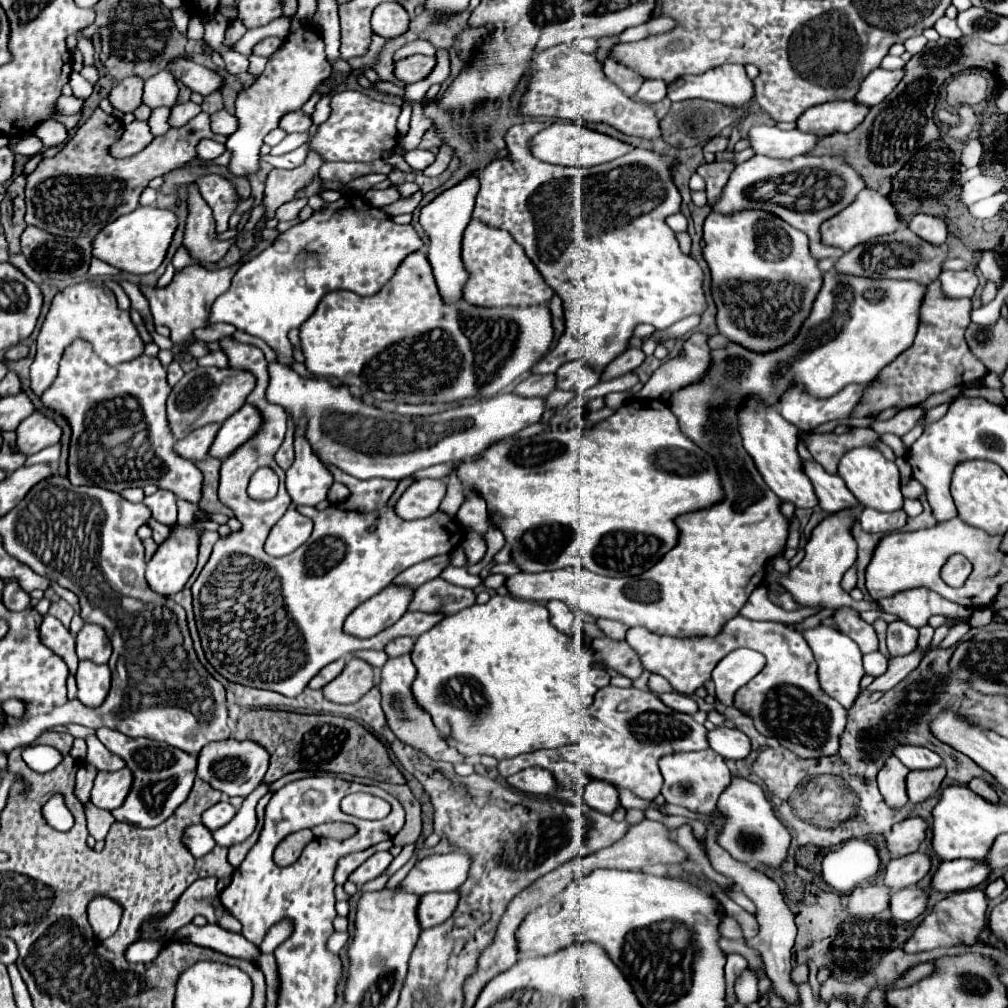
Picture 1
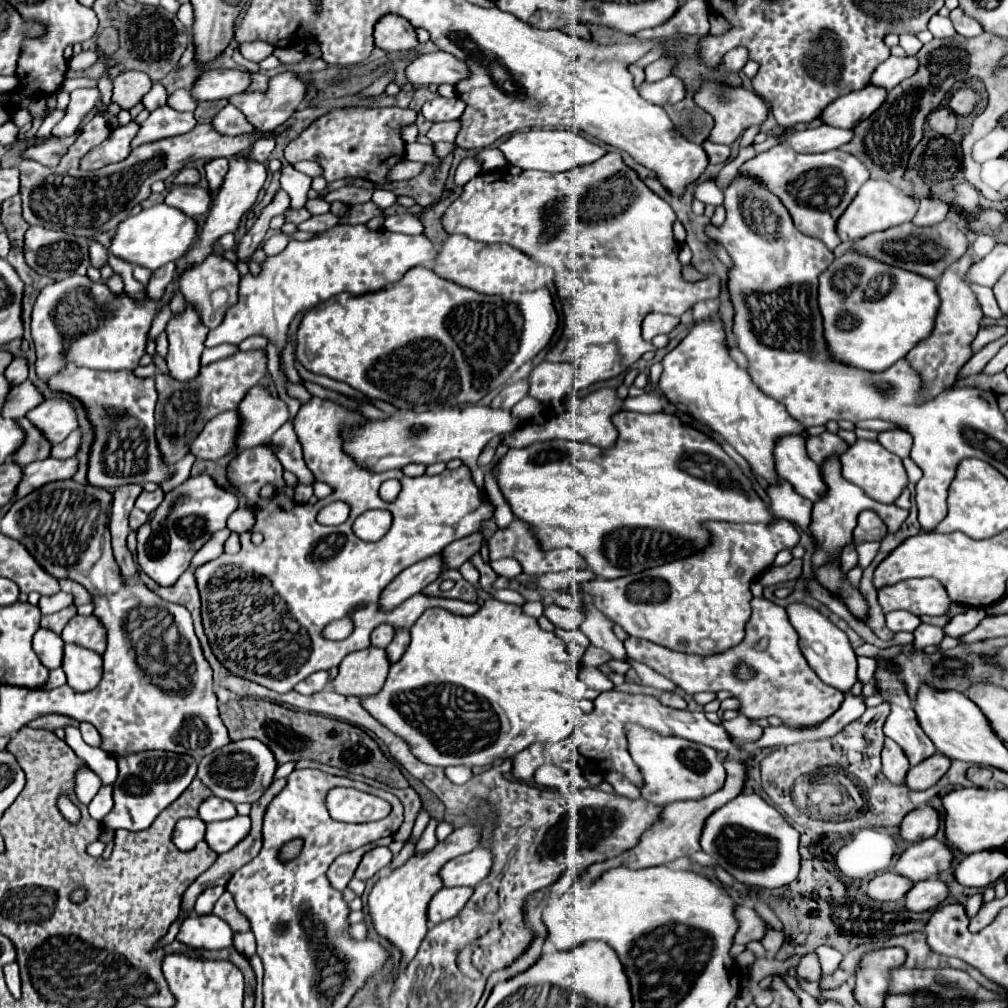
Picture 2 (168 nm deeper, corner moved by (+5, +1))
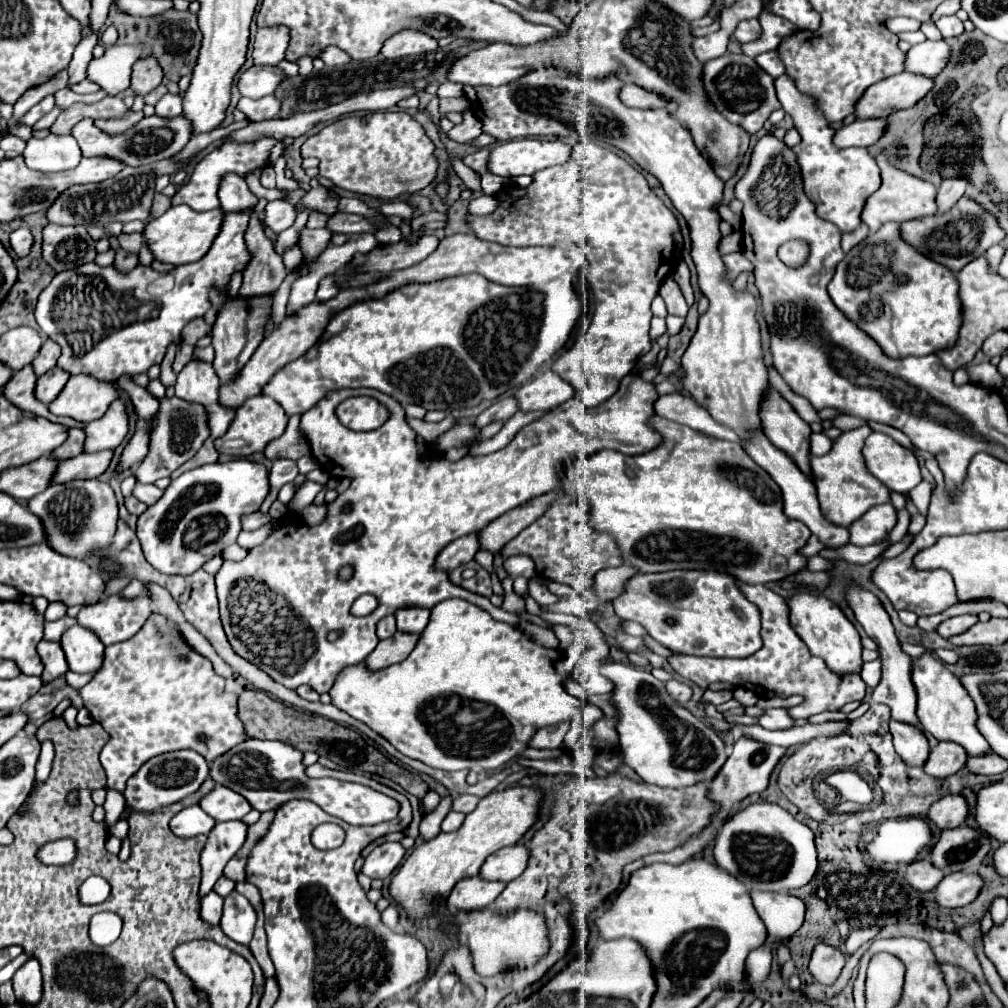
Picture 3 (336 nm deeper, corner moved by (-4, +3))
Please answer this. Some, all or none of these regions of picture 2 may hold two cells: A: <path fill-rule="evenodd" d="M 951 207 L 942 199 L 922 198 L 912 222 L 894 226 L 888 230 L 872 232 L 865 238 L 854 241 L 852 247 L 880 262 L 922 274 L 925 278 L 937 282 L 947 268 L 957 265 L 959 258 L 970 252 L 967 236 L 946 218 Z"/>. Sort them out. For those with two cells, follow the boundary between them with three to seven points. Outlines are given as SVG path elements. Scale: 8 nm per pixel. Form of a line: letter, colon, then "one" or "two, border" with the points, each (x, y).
A: two, border (946, 219), (931, 225), (922, 226), (911, 223)

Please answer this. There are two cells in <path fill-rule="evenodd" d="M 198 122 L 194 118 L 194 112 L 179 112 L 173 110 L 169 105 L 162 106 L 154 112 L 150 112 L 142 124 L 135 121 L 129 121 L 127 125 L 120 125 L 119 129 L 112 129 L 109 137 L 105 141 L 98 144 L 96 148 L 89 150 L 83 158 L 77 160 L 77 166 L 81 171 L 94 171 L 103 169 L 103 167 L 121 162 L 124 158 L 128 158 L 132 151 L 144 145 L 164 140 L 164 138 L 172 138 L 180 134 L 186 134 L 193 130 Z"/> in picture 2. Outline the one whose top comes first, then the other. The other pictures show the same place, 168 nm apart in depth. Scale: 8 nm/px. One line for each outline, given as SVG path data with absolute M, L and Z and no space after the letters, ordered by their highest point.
M169 105L162 106L150 112L149 117L142 122L137 135L132 139L131 152L144 145L162 141L164 138L186 134L197 124L194 112L179 112Z
M129 121L127 125L120 125L119 129L112 129L105 141L77 160L77 166L81 171L94 171L128 158L132 139L137 135L139 128L140 124Z

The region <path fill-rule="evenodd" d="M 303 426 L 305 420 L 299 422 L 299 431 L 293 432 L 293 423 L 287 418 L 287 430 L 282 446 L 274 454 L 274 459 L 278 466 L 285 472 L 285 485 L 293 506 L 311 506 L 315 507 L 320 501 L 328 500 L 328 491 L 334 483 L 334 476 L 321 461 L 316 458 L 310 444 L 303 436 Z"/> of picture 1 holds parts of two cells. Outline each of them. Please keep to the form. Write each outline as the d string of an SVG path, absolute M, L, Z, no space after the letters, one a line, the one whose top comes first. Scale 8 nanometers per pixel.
M287 418L287 430L285 433L284 441L282 446L278 449L278 452L274 454L274 459L278 466L281 469L287 471L288 468L295 461L295 452L294 452L294 432L293 432L293 423L290 418Z
M305 420L299 422L299 431L294 433L295 461L285 471L285 485L293 506L315 507L320 501L328 500L328 491L334 476L316 458L310 444L303 436Z

